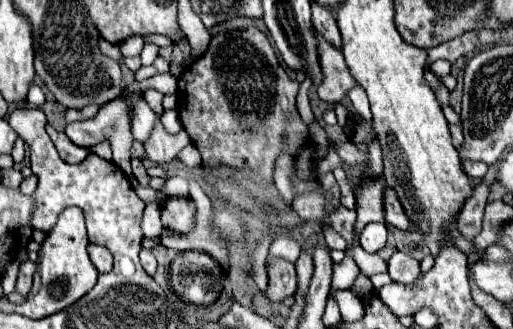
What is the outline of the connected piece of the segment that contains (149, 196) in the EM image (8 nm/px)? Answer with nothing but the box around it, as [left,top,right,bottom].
[66,98,156,202]

